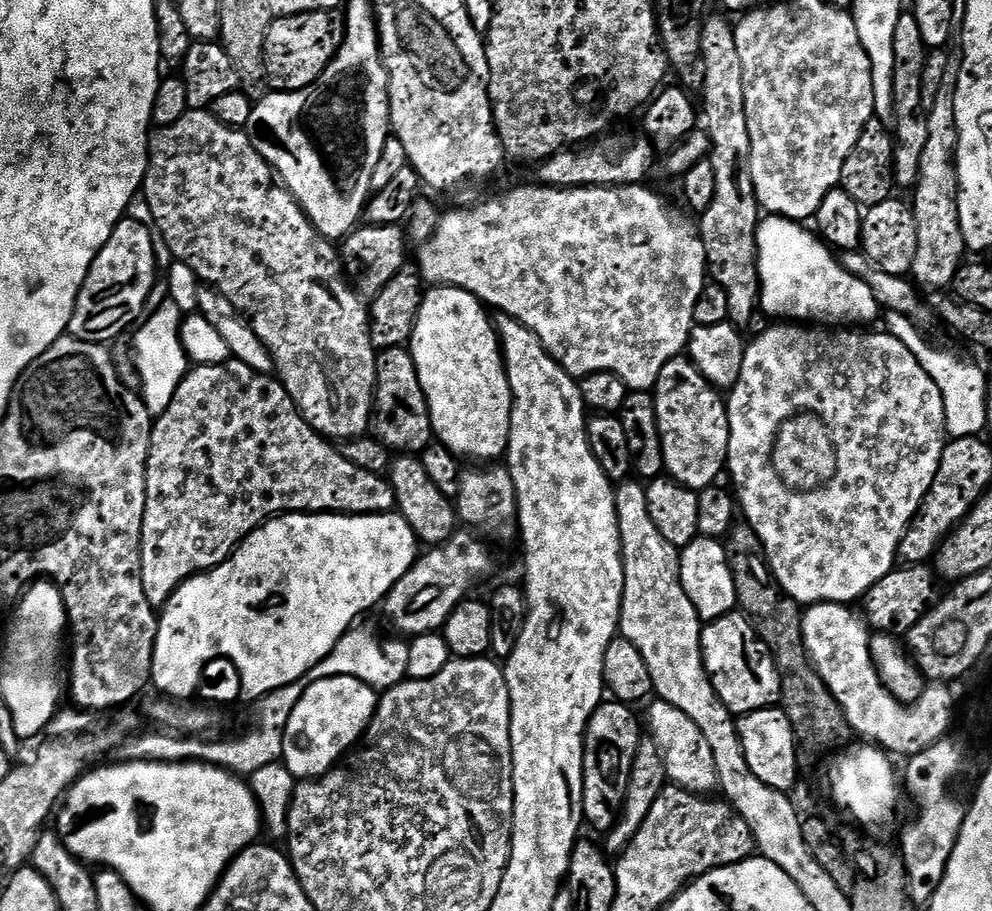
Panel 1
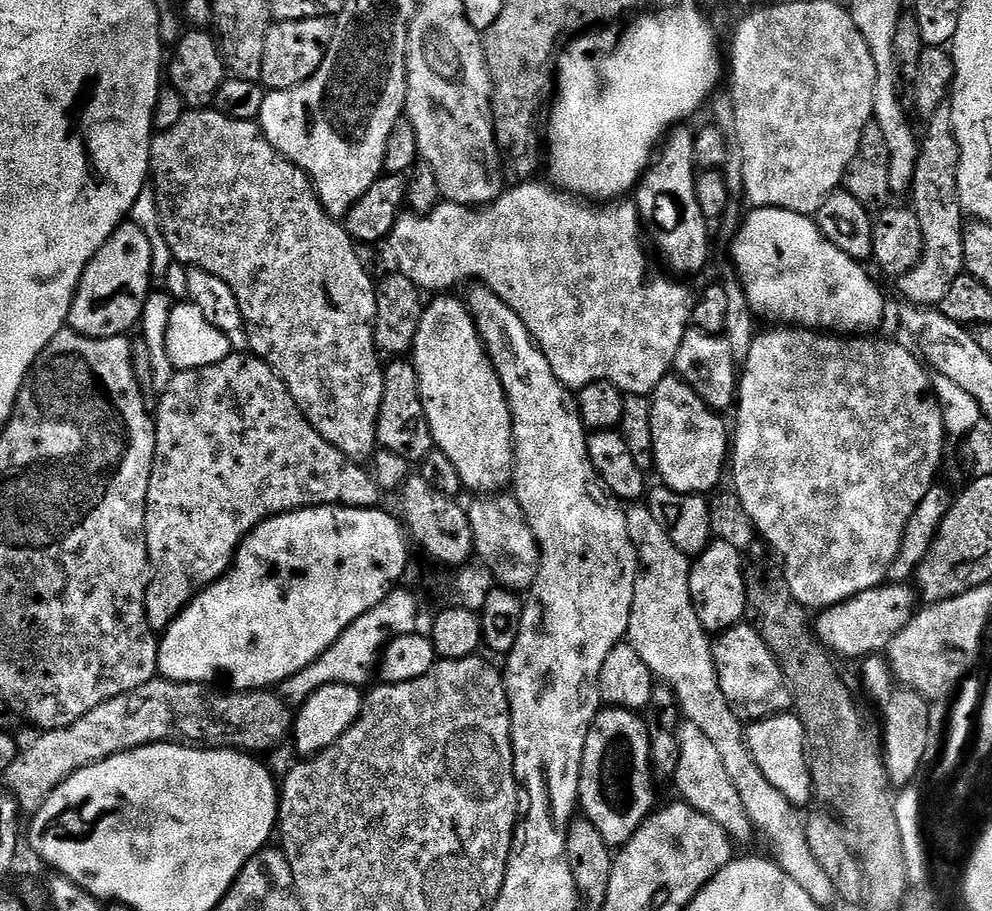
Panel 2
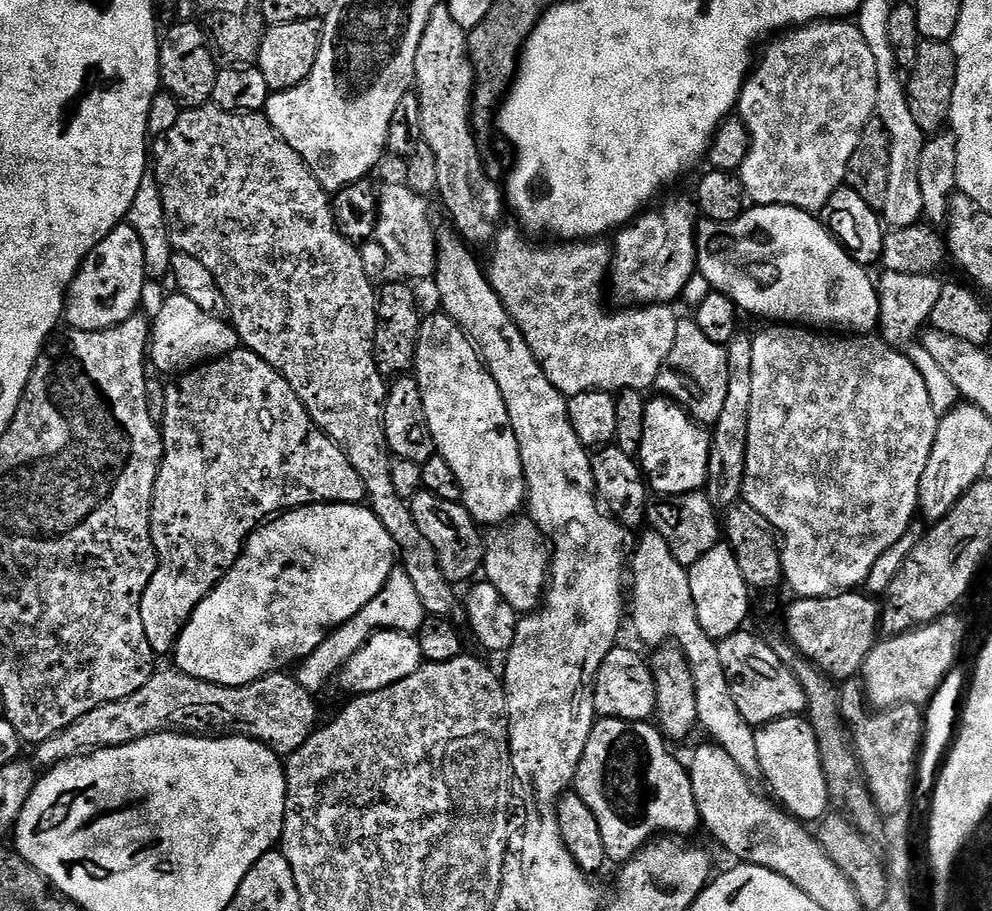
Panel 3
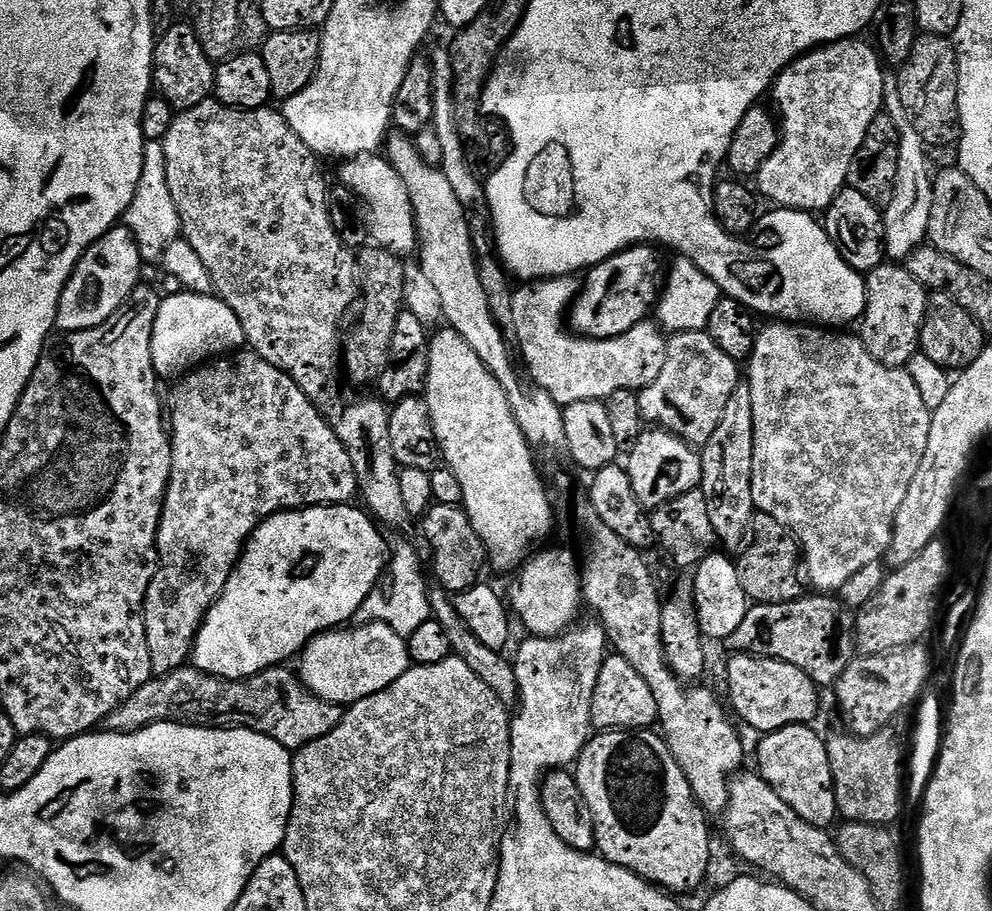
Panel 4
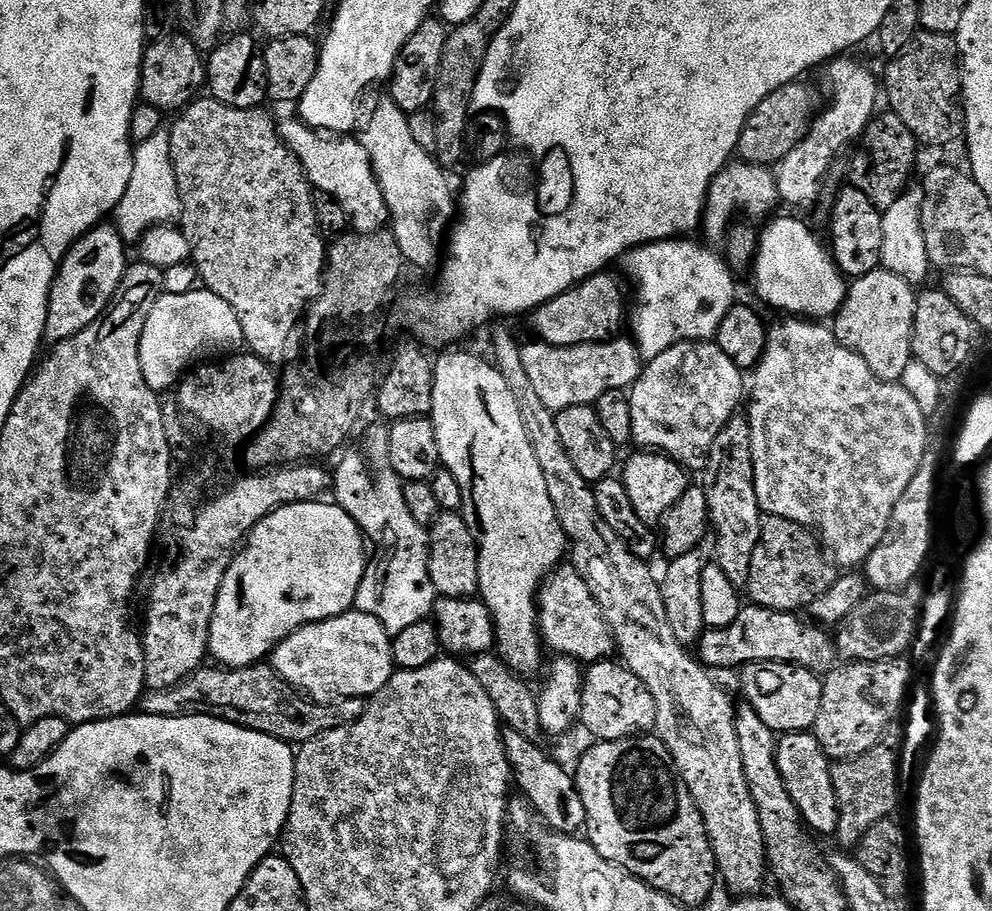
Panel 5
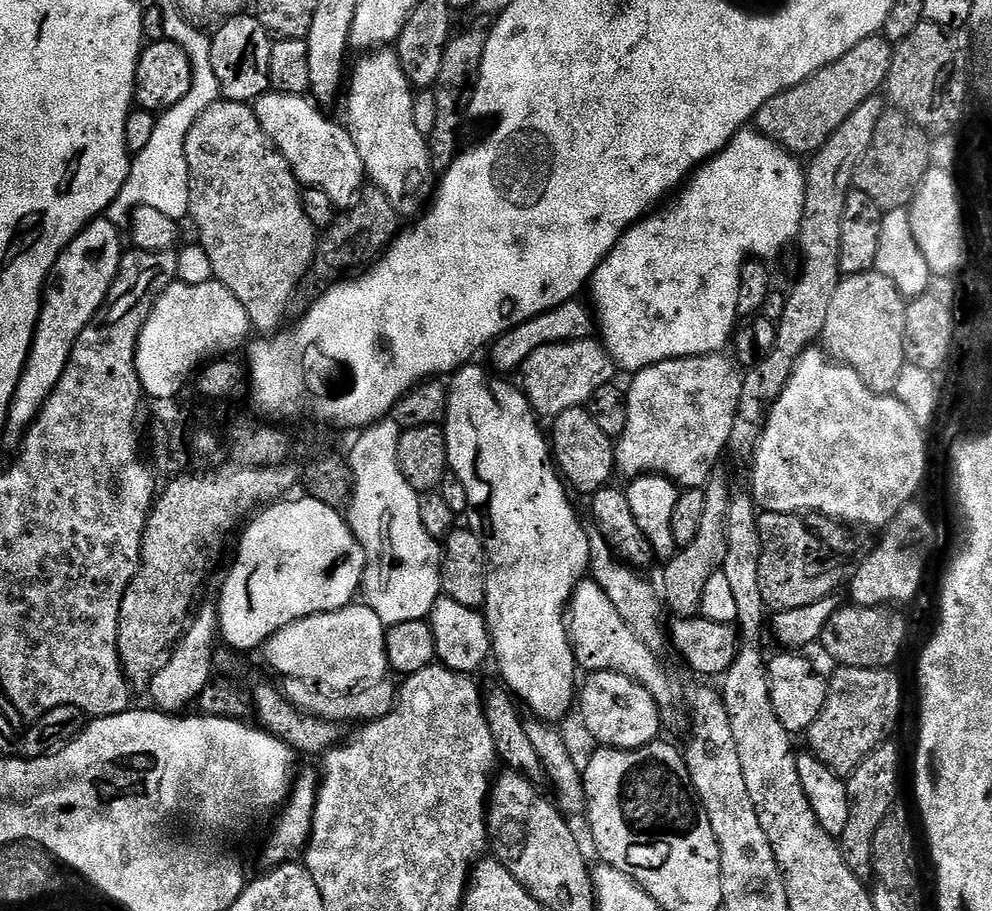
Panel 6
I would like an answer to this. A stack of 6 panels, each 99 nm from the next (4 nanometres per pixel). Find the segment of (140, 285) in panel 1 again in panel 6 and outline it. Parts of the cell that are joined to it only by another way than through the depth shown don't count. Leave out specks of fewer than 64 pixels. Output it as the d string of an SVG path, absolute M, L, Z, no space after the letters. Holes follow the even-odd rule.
M108 219L93 220L69 242L49 272L40 305L40 317L36 323L36 333L32 339L32 349L8 411L6 435L12 446L19 445L28 427L36 421L36 415L50 398L54 386L58 386L58 378L62 378L66 362L70 362L74 342L107 300L108 291L120 265L120 236L121 229Z

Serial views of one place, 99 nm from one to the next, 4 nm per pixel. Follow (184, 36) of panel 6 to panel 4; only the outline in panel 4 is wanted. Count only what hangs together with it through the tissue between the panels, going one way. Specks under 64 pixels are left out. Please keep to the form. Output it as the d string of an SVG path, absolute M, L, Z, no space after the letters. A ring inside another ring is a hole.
M145 143L142 178L138 178L138 190L134 190L134 202L130 202L130 206L124 212L122 224L134 238L140 259L145 265L159 265L166 246L181 239L178 210L170 194L170 185L166 183L166 154L163 143Z

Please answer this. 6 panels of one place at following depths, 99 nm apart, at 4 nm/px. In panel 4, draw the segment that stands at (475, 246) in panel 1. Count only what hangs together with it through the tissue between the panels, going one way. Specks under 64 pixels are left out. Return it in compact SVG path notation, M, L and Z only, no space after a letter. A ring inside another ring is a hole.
M380 154L358 156L339 165L339 183L347 186L366 213L369 241L377 248L387 248L396 256L408 258L417 251L416 223L406 186L393 170L392 163ZM575 275L555 276L549 280L524 282L512 293L514 334L518 356L527 375L537 388L546 390L558 405L607 400L610 394L627 388L639 390L662 374L668 340L659 323L645 322L626 334L609 340L577 336L566 327L566 313L581 281Z

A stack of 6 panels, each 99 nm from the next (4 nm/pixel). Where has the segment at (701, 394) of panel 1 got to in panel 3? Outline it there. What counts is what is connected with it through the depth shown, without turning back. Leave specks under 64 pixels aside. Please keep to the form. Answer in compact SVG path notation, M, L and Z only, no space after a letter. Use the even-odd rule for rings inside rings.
M657 395L655 399L649 399L646 403L646 426L638 457L644 479L656 496L699 492L708 482L712 441L709 429L697 424L682 405L675 404L668 397Z

